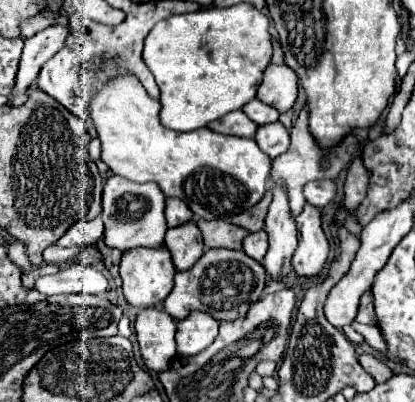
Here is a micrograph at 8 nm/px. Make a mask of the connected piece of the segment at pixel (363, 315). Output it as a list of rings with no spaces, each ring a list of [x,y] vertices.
[[[370,289],[362,295],[360,309],[358,309],[358,317],[356,317],[358,323],[364,323],[364,325],[376,325],[376,313],[374,313],[374,301],[372,301],[372,297],[374,297],[374,295],[372,295]]]

